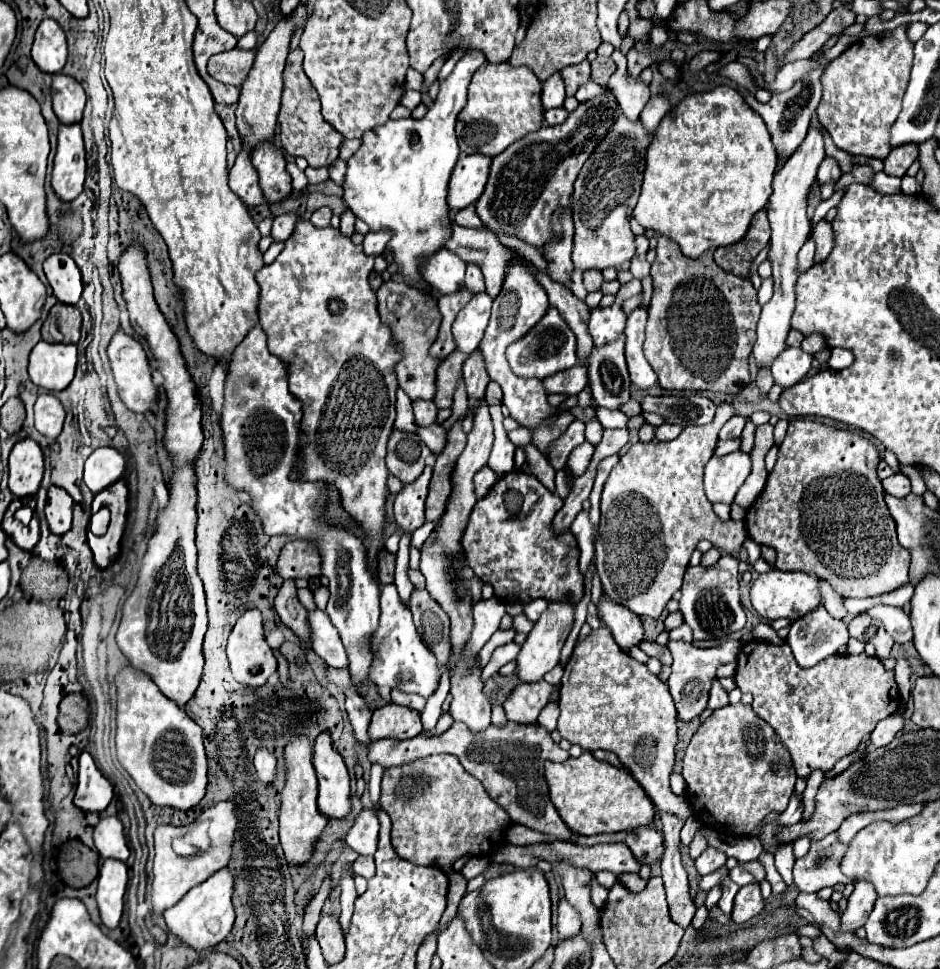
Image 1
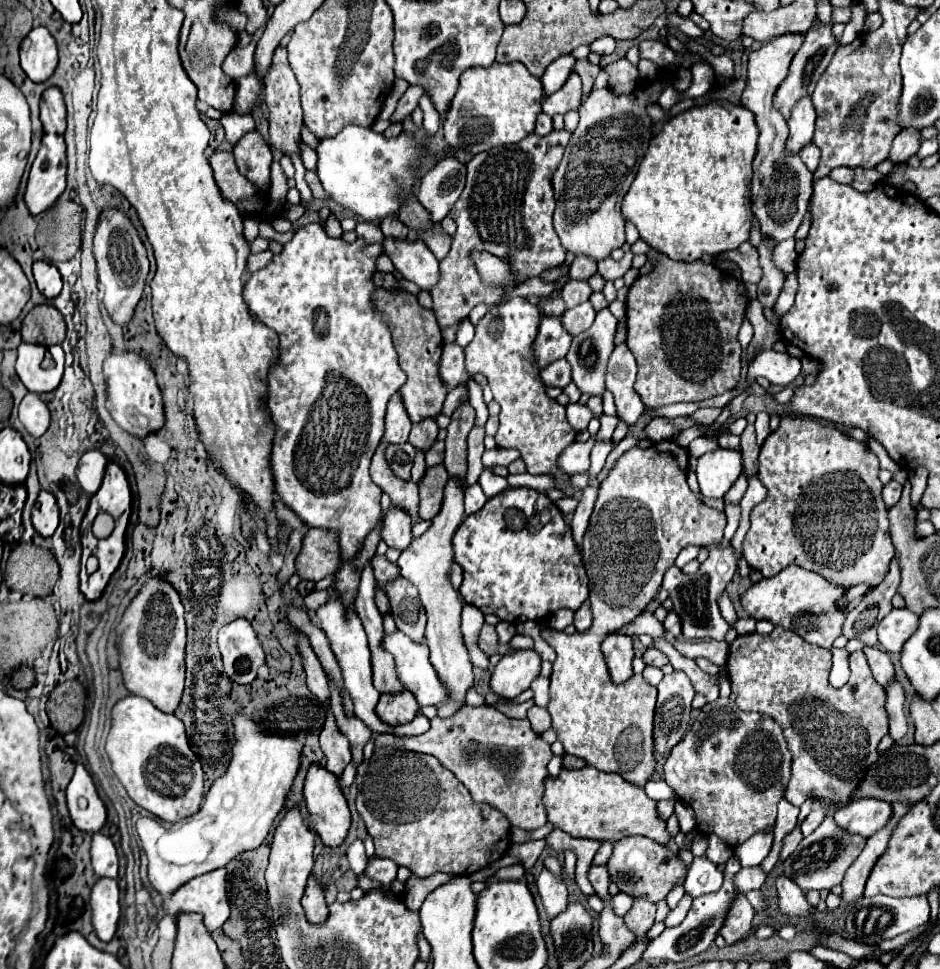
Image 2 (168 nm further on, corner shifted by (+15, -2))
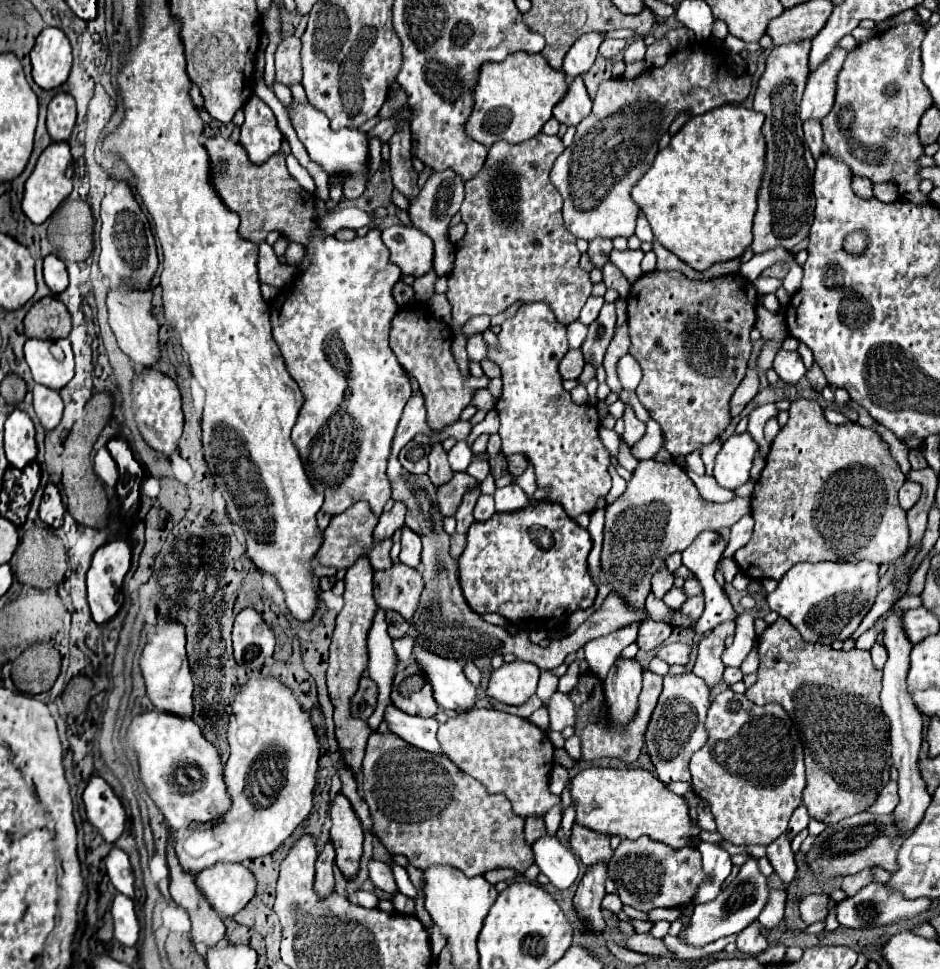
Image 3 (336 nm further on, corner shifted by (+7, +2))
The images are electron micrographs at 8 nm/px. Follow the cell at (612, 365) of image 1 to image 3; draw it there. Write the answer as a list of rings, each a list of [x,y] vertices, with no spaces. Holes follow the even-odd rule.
[[[604,303],[598,319],[594,323],[588,325],[588,335],[580,347],[586,363],[600,367],[604,353],[614,337],[614,329],[616,329],[616,309],[614,303]]]

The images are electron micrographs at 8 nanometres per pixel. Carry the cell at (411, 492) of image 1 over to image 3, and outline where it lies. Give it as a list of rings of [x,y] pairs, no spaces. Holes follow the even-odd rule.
[[[402,527],[402,551],[400,551],[400,561],[408,567],[418,567],[420,565],[420,537],[410,529]]]

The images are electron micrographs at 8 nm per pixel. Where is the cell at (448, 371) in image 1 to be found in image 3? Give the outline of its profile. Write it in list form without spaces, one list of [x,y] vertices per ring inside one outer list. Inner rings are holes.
[[[472,335],[466,343],[466,351],[468,351],[468,359],[480,363],[486,357],[486,343],[482,341],[482,335]]]

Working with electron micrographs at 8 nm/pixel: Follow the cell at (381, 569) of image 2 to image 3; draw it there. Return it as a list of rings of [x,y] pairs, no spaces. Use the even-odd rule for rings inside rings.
[[[364,501],[352,505],[350,509],[346,509],[340,515],[334,515],[332,521],[330,521],[330,525],[324,531],[324,543],[318,549],[318,553],[316,553],[316,559],[320,561],[320,565],[324,565],[324,567],[336,567],[336,569],[348,569],[348,567],[354,565],[354,561],[360,555],[368,555],[370,563],[372,563],[372,567],[376,571],[392,567],[392,559],[390,559],[392,541],[388,539],[384,543],[376,543],[372,539],[372,529],[374,529],[376,523],[378,523],[378,519],[372,515],[368,503],[364,503]]]

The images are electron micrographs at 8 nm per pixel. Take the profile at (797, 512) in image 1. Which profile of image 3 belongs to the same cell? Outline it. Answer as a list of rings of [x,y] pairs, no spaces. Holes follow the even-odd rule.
[[[796,399],[796,401],[792,401],[788,411],[790,411],[790,419],[780,429],[776,439],[772,441],[770,453],[766,457],[766,467],[764,467],[760,479],[756,481],[756,487],[754,487],[754,493],[752,493],[752,517],[756,521],[752,539],[734,553],[734,561],[738,563],[740,571],[744,575],[752,577],[752,579],[766,579],[766,577],[770,577],[770,579],[778,581],[794,563],[800,563],[800,561],[812,561],[814,563],[814,561],[828,559],[828,561],[844,561],[844,563],[850,563],[850,561],[852,563],[856,563],[856,561],[870,561],[870,563],[876,563],[876,565],[894,565],[906,553],[906,547],[908,547],[906,511],[898,505],[898,489],[902,487],[906,477],[900,471],[898,463],[892,459],[888,445],[882,441],[882,437],[874,429],[860,427],[858,423],[846,423],[846,425],[832,425],[832,423],[828,423],[826,417],[824,417],[822,407],[816,401]]]

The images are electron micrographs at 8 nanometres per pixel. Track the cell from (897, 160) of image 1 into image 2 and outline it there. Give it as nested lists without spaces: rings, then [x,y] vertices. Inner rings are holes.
[[[914,127],[902,129],[892,143],[890,159],[896,163],[906,163],[912,155],[918,153],[918,149],[920,149],[920,129]]]

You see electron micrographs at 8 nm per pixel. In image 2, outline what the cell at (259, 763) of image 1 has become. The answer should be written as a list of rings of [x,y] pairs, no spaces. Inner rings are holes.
[[[234,715],[232,723],[234,723],[234,739],[236,741],[232,745],[232,757],[230,757],[228,769],[220,779],[216,779],[212,783],[202,809],[169,828],[162,827],[156,819],[150,819],[150,817],[140,817],[136,821],[138,837],[142,841],[146,855],[148,855],[148,861],[150,861],[150,865],[148,865],[150,883],[162,895],[176,891],[192,877],[226,867],[238,853],[258,849],[264,843],[264,839],[268,837],[276,815],[284,809],[286,797],[292,789],[292,783],[294,783],[298,767],[300,767],[302,745],[290,737],[280,737],[280,735],[268,733],[264,727],[260,727],[248,715]]]

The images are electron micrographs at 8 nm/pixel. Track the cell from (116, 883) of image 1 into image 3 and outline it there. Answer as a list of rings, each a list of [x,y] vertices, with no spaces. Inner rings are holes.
[[[116,893],[112,901],[112,921],[114,921],[114,939],[122,945],[136,945],[138,941],[138,919],[134,913],[134,901],[128,895]]]

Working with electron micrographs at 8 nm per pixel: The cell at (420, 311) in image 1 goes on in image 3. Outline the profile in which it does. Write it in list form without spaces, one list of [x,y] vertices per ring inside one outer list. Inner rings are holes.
[[[424,307],[402,309],[394,315],[392,331],[390,331],[392,351],[396,353],[400,365],[404,369],[408,369],[408,373],[418,381],[420,393],[424,397],[424,405],[428,411],[426,421],[428,421],[430,429],[434,429],[434,431],[440,431],[446,425],[458,421],[460,411],[464,407],[468,407],[472,393],[480,387],[486,387],[490,381],[488,377],[482,377],[482,379],[472,377],[472,385],[468,385],[468,379],[462,377],[462,373],[458,371],[450,343],[452,343],[450,327],[446,327],[444,323],[434,319]]]

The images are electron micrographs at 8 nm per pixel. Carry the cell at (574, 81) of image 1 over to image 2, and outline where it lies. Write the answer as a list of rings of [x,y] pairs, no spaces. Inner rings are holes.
[[[572,73],[568,77],[568,83],[564,83],[562,89],[558,89],[556,93],[552,93],[544,99],[542,109],[544,109],[544,113],[548,113],[552,117],[558,115],[558,113],[564,115],[568,111],[578,109],[580,99],[582,99],[582,81],[580,81],[578,73]]]

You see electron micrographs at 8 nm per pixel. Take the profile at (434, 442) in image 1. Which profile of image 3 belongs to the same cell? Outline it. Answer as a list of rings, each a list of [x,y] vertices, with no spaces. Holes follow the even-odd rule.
[[[458,441],[450,451],[448,451],[448,461],[452,471],[466,471],[466,467],[470,465],[472,459],[472,451],[466,445],[466,441]]]

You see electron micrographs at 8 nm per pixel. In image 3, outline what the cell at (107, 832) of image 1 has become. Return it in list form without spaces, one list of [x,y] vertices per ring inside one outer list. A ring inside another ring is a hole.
[[[112,847],[112,851],[106,857],[106,871],[116,891],[128,897],[134,897],[134,873],[132,873],[128,855],[122,849]]]

